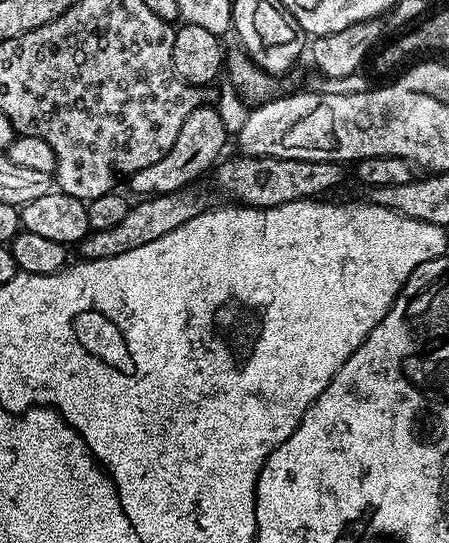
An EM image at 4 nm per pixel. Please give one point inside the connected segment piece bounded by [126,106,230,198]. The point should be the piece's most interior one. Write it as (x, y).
(201, 142)

